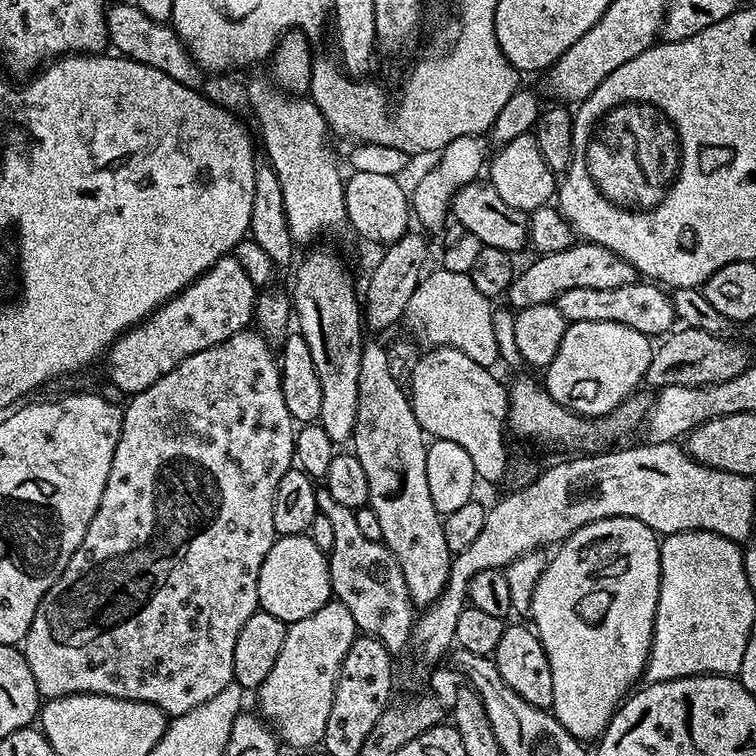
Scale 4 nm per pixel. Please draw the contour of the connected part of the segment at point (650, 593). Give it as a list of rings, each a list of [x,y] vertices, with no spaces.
[[[629,516],[602,518],[598,522],[590,522],[560,541],[558,547],[551,553],[543,574],[538,578],[538,586],[534,586],[530,624],[535,631],[536,637],[540,639],[546,650],[546,658],[550,662],[550,674],[554,678],[554,694],[552,695],[550,711],[553,716],[558,718],[558,722],[562,722],[562,726],[566,726],[566,730],[570,730],[570,734],[575,740],[589,742],[588,740],[593,739],[592,741],[595,741],[603,736],[605,730],[608,729],[608,724],[612,721],[612,715],[616,712],[616,709],[620,707],[625,697],[637,687],[636,679],[639,681],[643,677],[644,668],[648,665],[648,655],[652,649],[654,618],[658,610],[659,593],[660,540],[658,534],[654,530],[650,530],[650,526],[646,526]]]

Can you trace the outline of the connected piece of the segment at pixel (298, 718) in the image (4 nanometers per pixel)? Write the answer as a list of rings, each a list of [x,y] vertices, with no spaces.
[[[335,598],[322,606],[322,610],[314,610],[310,618],[288,625],[278,659],[270,674],[266,674],[266,682],[262,682],[258,689],[259,715],[287,747],[289,744],[292,748],[312,748],[323,741],[330,706],[334,702],[336,679],[357,635],[353,615],[342,601]]]

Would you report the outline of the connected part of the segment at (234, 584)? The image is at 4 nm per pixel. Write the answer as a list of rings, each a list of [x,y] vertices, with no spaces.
[[[245,330],[234,334],[226,342],[218,346],[210,346],[190,358],[186,358],[170,374],[158,378],[146,390],[135,393],[132,400],[127,401],[124,408],[124,421],[122,422],[122,434],[118,438],[118,446],[114,450],[114,462],[110,462],[110,478],[106,478],[106,490],[102,490],[102,502],[86,530],[86,538],[74,550],[66,570],[50,586],[50,590],[42,598],[38,610],[34,614],[34,622],[30,622],[30,630],[24,635],[22,641],[22,651],[26,662],[30,666],[30,674],[34,674],[34,682],[38,686],[41,697],[53,700],[59,696],[73,696],[74,694],[98,694],[99,696],[109,696],[110,698],[122,698],[123,700],[137,700],[138,702],[150,702],[164,711],[164,715],[169,718],[175,718],[194,710],[194,706],[202,706],[202,702],[210,702],[214,694],[219,694],[221,690],[226,690],[228,684],[233,683],[232,671],[234,670],[234,642],[238,642],[238,634],[242,631],[242,626],[246,626],[246,618],[254,614],[260,608],[260,599],[258,598],[258,574],[262,570],[262,562],[266,562],[266,554],[270,554],[270,546],[278,538],[274,530],[274,494],[278,494],[278,482],[282,482],[282,474],[293,467],[294,457],[296,454],[296,433],[294,421],[290,410],[286,410],[286,398],[282,394],[282,382],[280,381],[280,362],[277,353],[272,352],[273,345],[269,343],[259,331]]]

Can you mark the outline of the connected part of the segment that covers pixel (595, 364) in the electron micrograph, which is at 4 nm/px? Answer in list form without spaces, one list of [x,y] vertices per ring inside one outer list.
[[[574,322],[562,334],[554,362],[543,369],[542,383],[554,402],[579,416],[596,418],[611,412],[621,400],[639,389],[636,387],[641,387],[653,351],[649,337],[630,326],[622,326],[622,322]]]

